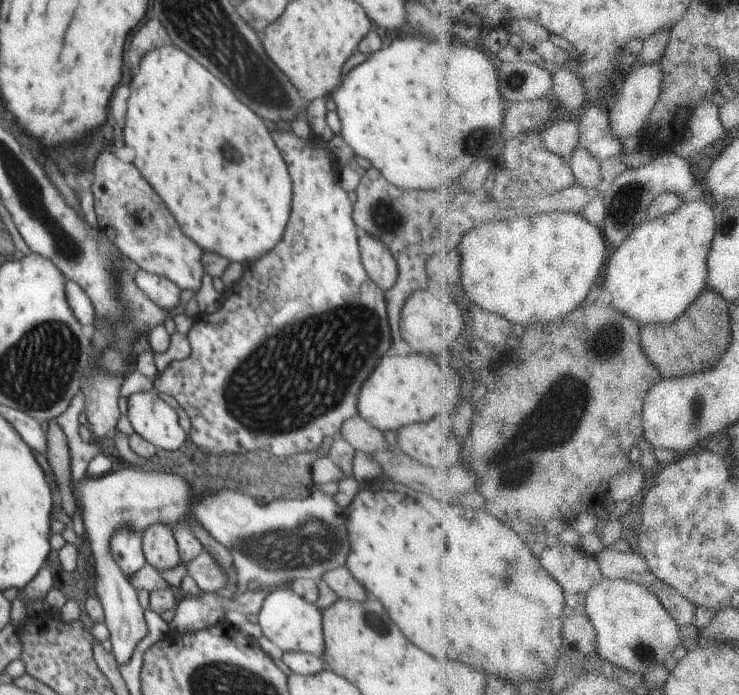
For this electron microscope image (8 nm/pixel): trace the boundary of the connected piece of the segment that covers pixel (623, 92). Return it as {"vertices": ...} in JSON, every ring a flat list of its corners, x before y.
{"vertices":[[662,61,658,64,646,64,646,66,635,66,633,73,627,73,627,79,621,83,620,90,615,102,609,107,610,122,614,128,614,134,626,142,630,136,640,134,647,128,652,112,656,110,660,96,662,96,662,86,664,86,664,66]]}

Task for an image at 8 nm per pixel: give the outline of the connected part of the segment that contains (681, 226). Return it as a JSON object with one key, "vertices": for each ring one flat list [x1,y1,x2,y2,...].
{"vertices":[[710,198,684,203,674,214,666,214,664,218,648,220,623,244,618,254,608,261,604,280,605,298,608,304,616,306,640,322,640,328,648,328,652,324,671,324,685,316,686,311,694,306,707,289,710,280,710,252,713,251,714,240,717,238,720,212,716,210]]}

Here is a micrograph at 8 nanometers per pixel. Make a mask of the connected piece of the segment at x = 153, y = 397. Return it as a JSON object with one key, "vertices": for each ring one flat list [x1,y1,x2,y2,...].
{"vertices":[[154,388,131,394,127,415,134,433,156,448,178,451,186,442,188,435,180,427,175,409]]}

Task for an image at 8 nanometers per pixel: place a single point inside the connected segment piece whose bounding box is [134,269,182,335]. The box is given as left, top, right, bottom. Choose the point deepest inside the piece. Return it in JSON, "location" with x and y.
{"location":[163,292]}

